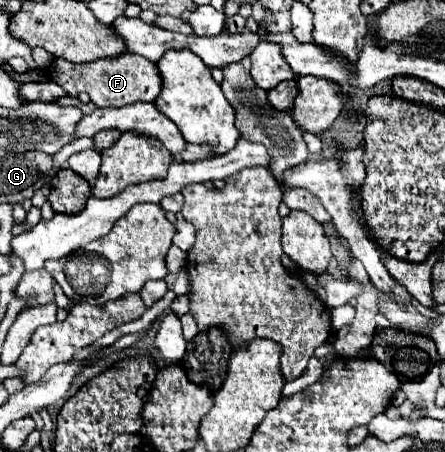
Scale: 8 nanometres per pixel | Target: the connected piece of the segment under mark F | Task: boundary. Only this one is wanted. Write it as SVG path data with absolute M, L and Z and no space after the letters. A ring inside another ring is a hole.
M121 53L117 57L97 59L91 63L71 63L63 57L57 57L47 69L47 75L51 81L63 87L69 97L77 97L79 93L85 91L99 109L125 107L137 101L155 101L155 95L159 95L159 87L161 87L159 71L155 71L155 63L131 53Z

